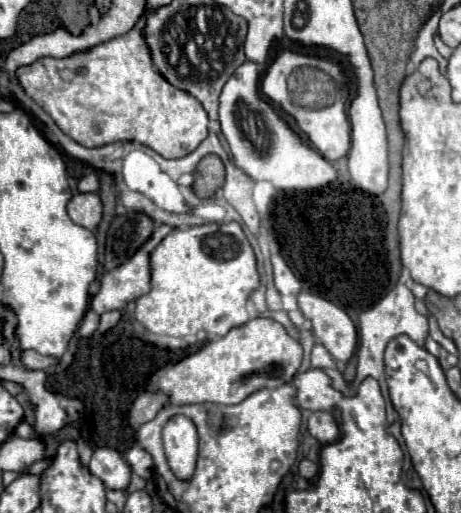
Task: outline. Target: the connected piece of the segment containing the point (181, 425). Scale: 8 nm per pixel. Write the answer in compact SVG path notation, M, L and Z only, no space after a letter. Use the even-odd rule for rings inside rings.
M179 415L163 427L163 443L169 465L179 479L189 479L197 463L197 429L191 419Z

